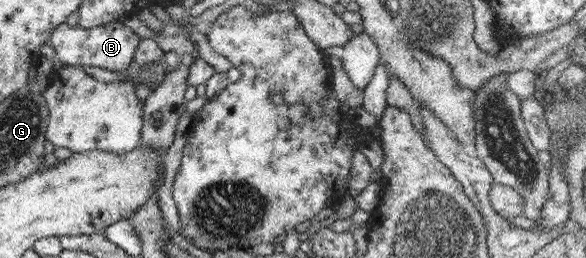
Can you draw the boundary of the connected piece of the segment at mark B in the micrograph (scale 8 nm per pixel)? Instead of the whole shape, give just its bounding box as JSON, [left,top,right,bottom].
[47,20,140,74]

